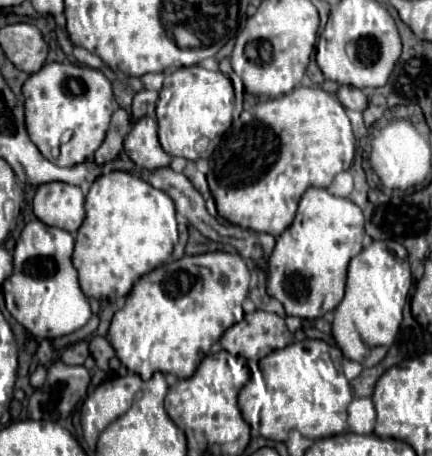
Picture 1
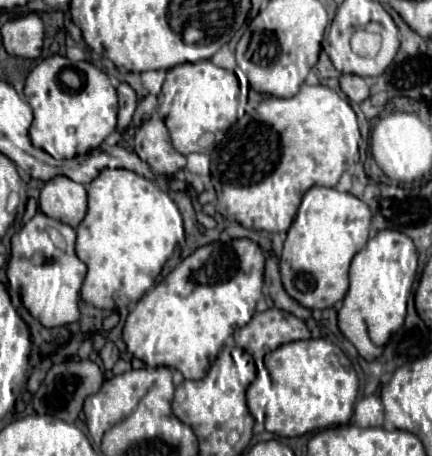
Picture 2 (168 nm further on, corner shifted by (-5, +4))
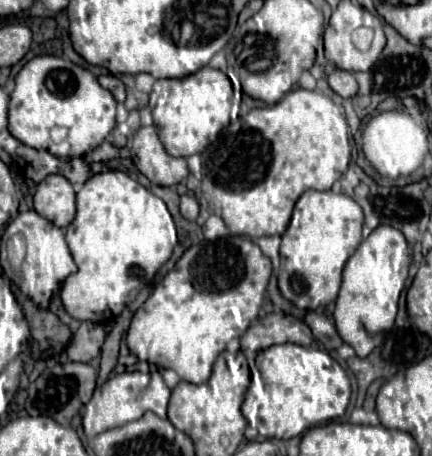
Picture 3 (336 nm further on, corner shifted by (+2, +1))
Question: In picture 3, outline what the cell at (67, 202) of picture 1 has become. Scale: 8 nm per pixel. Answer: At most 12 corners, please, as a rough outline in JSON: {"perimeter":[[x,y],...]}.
{"perimeter":[[47,176],[33,196],[35,210],[59,228],[75,218],[75,188]]}

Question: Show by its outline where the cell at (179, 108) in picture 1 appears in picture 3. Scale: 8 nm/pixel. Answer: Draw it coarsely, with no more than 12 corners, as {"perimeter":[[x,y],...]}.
{"perimeter":[[206,65],[157,80],[153,122],[171,156],[241,130],[237,76]]}

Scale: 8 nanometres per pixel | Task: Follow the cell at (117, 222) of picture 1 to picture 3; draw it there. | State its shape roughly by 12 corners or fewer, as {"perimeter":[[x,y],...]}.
{"perimeter":[[119,170],[79,188],[69,316],[113,322],[179,243]]}

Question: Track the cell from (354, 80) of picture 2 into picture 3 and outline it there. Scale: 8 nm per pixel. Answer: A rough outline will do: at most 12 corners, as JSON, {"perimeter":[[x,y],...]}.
{"perimeter":[[335,70],[327,82],[341,98],[357,94],[351,72]]}

